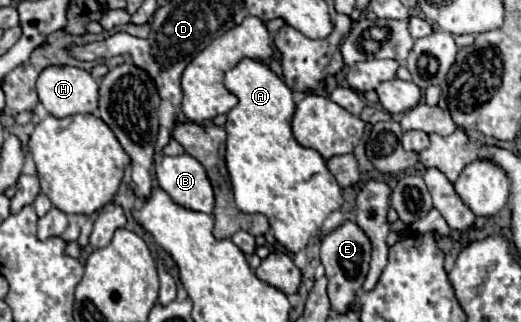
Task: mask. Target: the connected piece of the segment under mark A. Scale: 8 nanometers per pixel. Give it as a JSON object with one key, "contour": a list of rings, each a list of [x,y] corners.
{"contour":[[[244,58],[226,72],[226,88],[238,96],[238,104],[226,120],[226,166],[234,200],[242,212],[266,214],[276,240],[288,252],[306,248],[330,212],[342,206],[342,188],[326,170],[326,160],[304,148],[292,136],[292,90],[262,62]]]}

